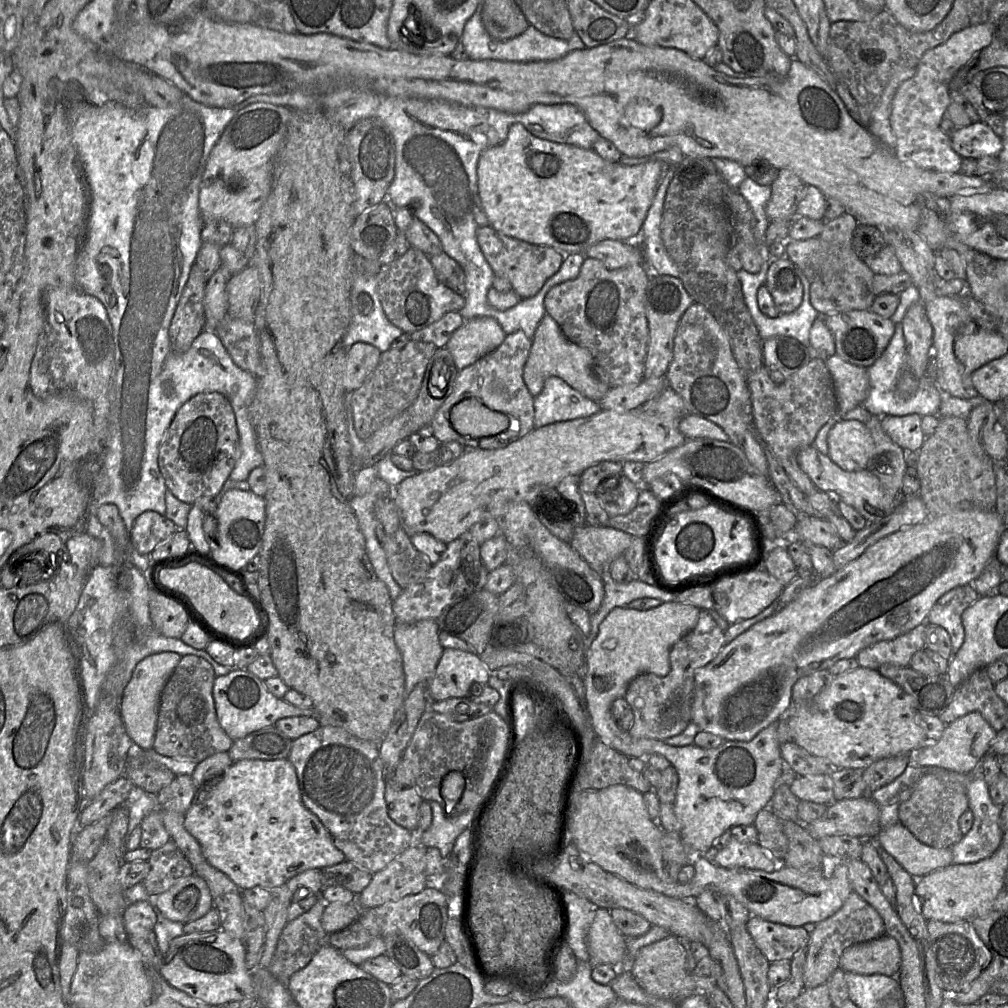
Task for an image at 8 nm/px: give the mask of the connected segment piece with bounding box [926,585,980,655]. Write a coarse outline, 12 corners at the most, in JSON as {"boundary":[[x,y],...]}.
{"boundary":[[971,585],[941,596],[926,623],[948,632],[953,655],[965,639],[962,614],[979,597]]}

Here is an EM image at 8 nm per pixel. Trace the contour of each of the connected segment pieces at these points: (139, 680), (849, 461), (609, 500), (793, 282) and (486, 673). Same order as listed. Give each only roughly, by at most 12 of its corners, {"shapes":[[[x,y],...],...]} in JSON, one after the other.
{"shapes":[[[181,655],[134,668],[120,701],[133,746],[153,747],[162,690]],[[838,420],[828,456],[845,471],[867,469],[874,443],[866,424]],[[625,475],[603,480],[595,492],[609,518],[626,515],[641,485]],[[790,259],[771,261],[764,286],[781,314],[802,303]],[[444,649],[429,702],[471,698],[491,672],[480,655]]]}

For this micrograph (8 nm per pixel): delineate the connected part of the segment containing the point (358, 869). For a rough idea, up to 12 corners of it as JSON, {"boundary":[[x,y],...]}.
{"boundary":[[343,861],[321,869],[322,890],[342,887],[359,894],[373,874]]}

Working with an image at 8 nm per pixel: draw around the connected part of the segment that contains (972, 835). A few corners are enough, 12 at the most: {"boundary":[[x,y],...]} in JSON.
{"boundary":[[978,763],[966,776],[973,825],[951,847],[952,864],[989,858],[1003,838],[1002,807]]}

